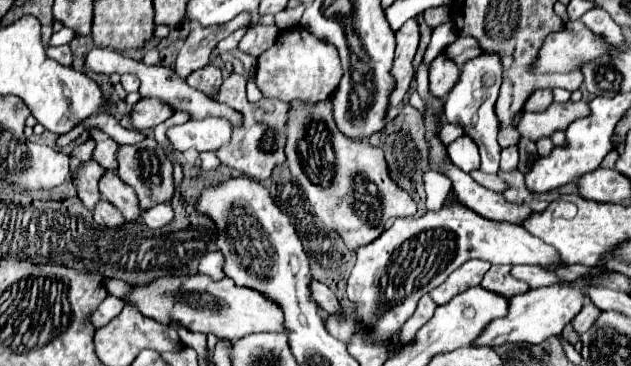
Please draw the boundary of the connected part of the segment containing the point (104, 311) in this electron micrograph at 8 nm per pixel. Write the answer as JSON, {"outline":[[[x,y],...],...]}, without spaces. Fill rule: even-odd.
{"outline":[[[108,296],[108,298],[98,306],[98,310],[92,314],[92,324],[94,324],[96,328],[108,324],[112,318],[116,318],[116,316],[122,312],[124,306],[126,306],[126,300],[118,298],[118,296]]]}

